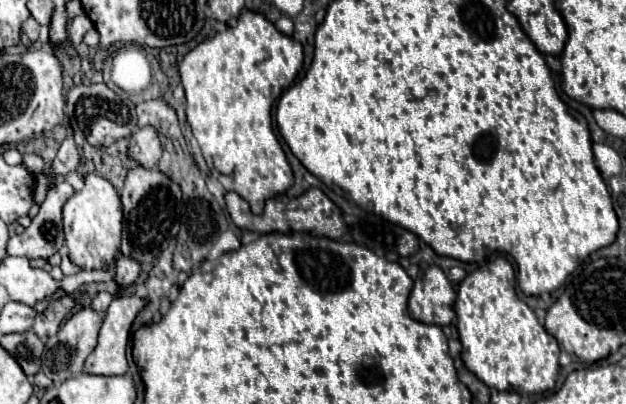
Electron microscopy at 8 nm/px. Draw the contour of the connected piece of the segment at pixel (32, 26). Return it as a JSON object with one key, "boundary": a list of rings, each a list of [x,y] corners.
{"boundary":[[[28,17],[28,19],[24,21],[24,25],[22,25],[22,31],[20,31],[20,43],[22,43],[24,47],[28,47],[32,41],[38,39],[38,35],[40,35],[40,25],[38,25],[38,21],[32,19],[32,17]]]}

